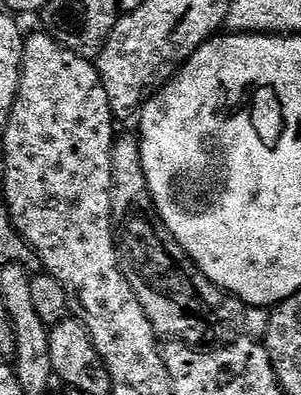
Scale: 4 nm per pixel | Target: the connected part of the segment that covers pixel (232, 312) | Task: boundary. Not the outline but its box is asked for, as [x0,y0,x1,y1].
[111,135,247,350]

